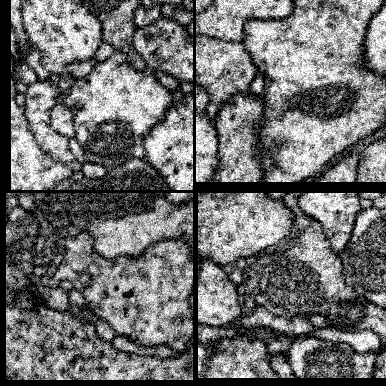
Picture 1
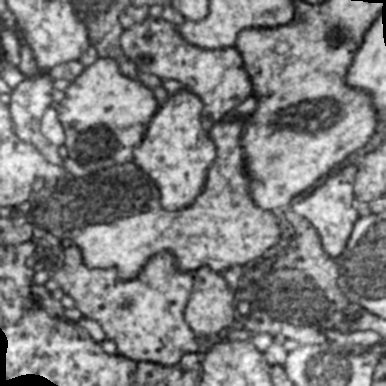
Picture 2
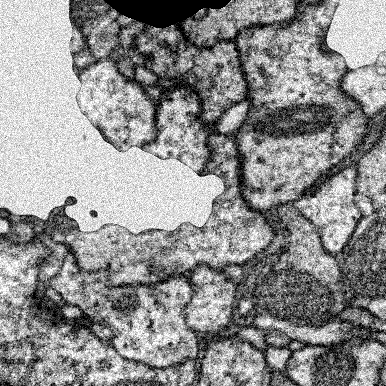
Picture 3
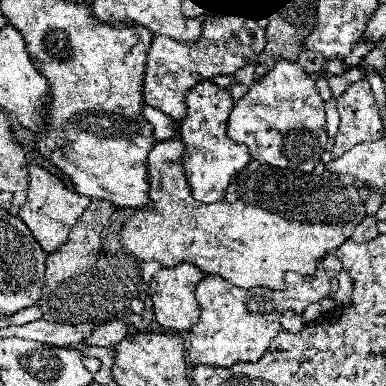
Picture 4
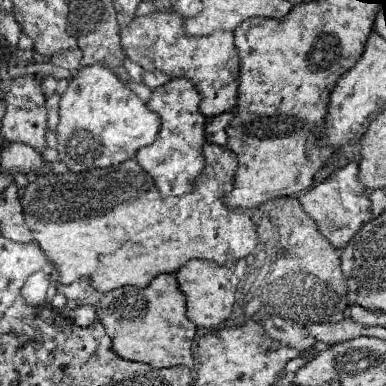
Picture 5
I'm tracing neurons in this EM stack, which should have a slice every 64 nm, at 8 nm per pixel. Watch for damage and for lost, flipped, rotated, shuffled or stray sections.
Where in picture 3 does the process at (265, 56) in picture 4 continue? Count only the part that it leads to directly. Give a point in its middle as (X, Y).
(95, 10)

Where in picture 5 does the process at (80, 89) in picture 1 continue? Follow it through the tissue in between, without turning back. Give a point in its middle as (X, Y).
(101, 122)

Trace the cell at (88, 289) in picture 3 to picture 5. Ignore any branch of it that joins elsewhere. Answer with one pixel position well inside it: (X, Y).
(155, 331)

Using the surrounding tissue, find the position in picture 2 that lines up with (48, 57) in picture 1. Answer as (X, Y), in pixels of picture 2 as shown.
(37, 61)

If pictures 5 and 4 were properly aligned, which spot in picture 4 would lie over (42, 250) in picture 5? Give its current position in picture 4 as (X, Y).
(343, 250)

